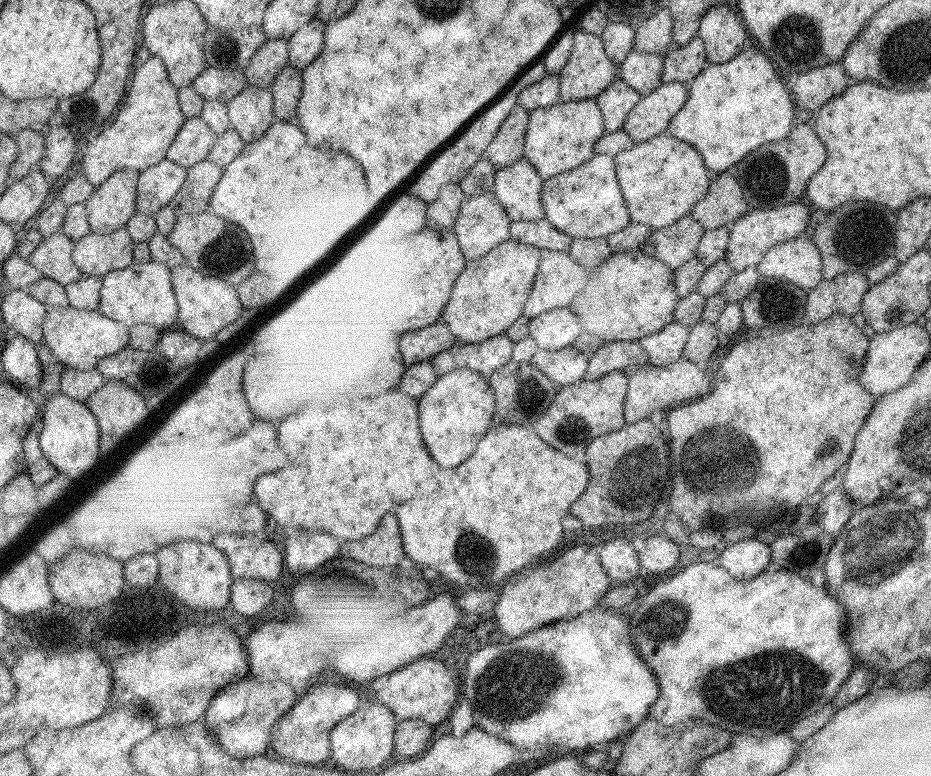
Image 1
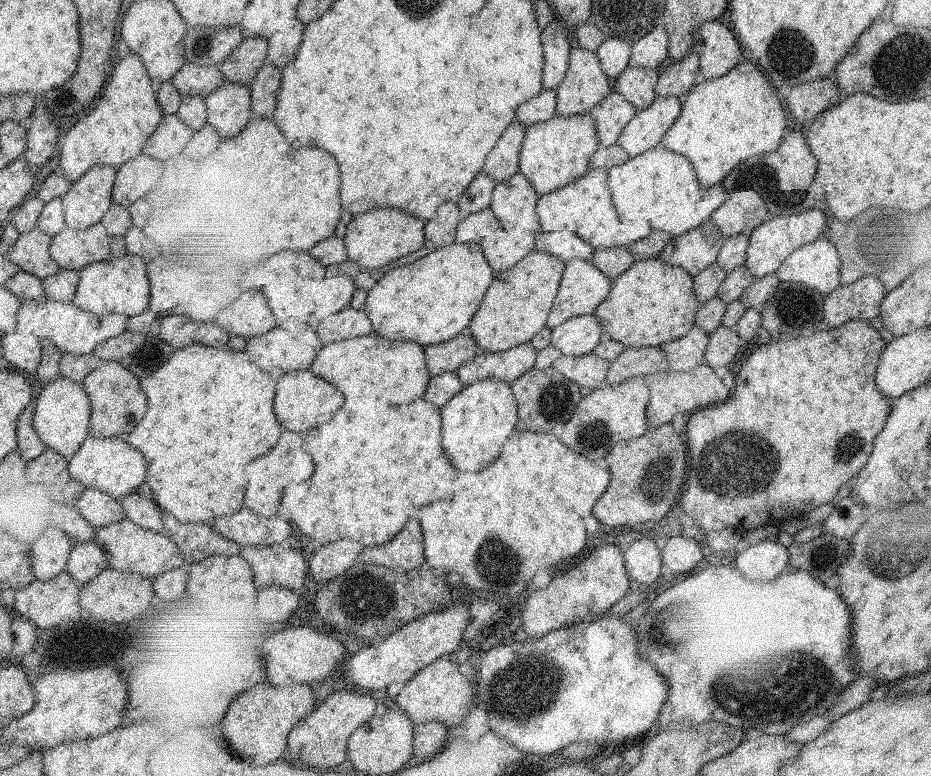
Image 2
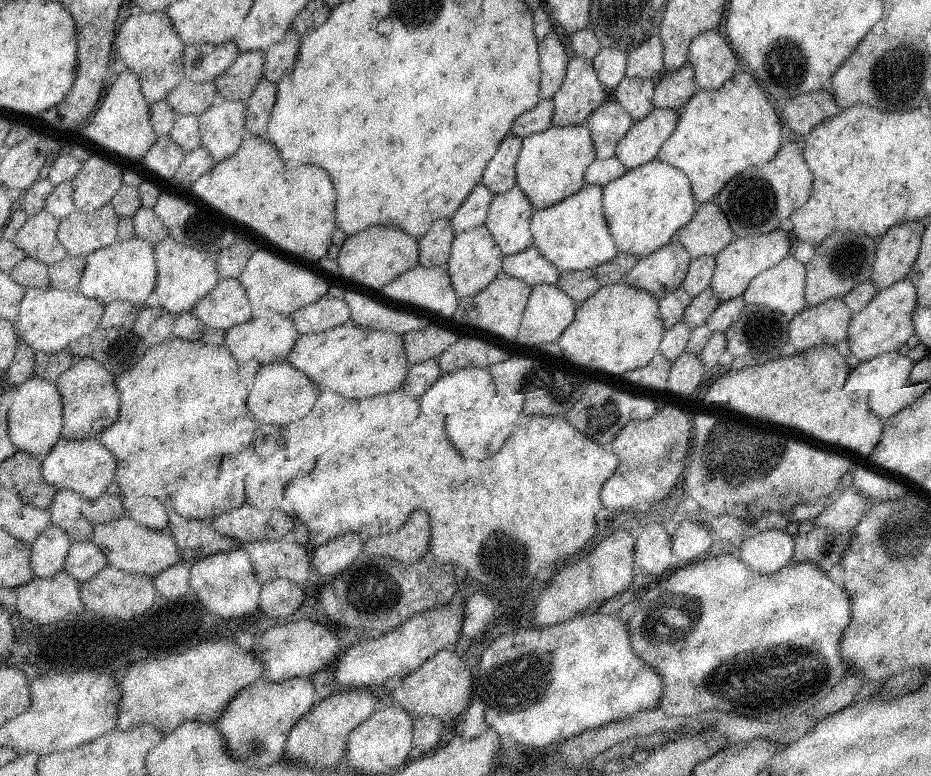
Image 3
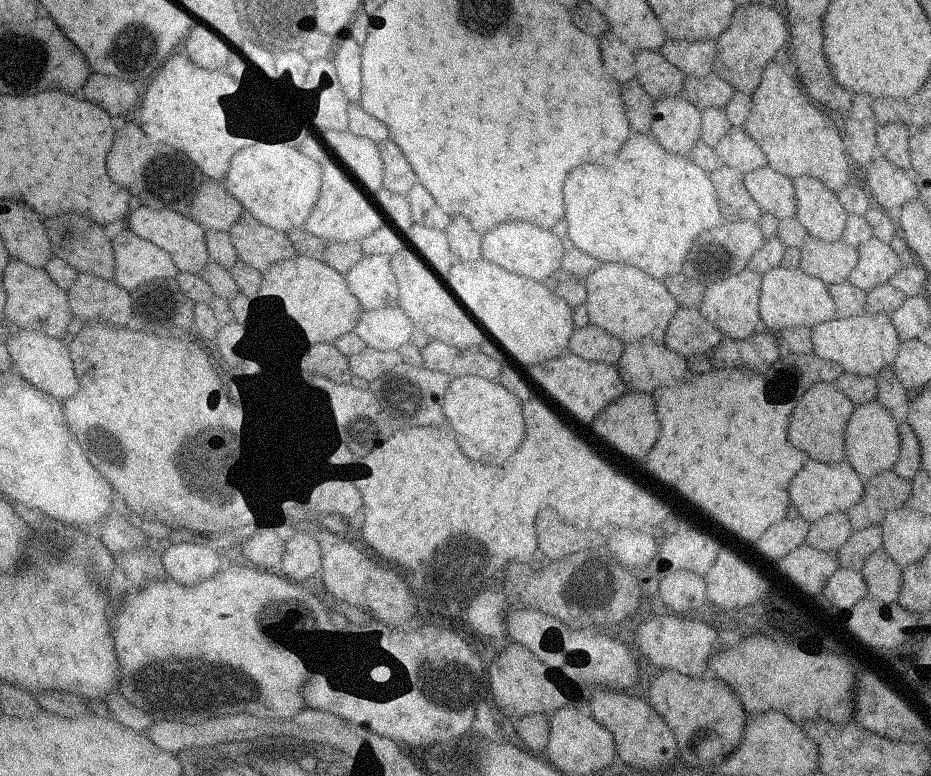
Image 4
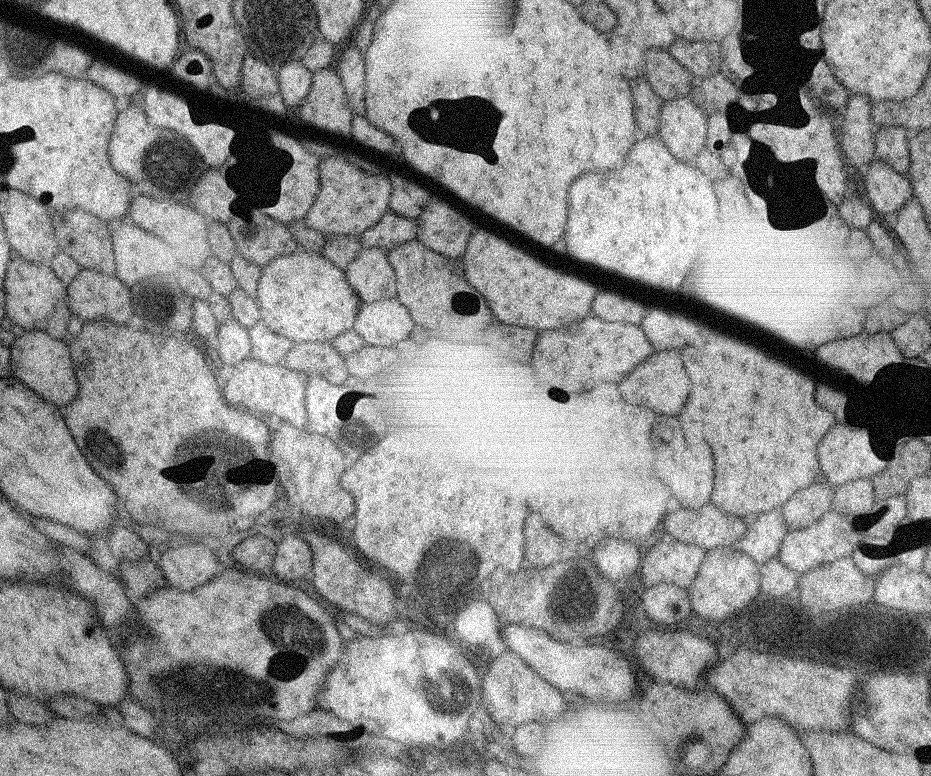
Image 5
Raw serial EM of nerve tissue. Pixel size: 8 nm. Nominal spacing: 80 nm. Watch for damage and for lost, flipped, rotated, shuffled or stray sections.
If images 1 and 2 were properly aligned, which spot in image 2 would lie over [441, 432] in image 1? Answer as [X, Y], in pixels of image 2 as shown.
[462, 437]

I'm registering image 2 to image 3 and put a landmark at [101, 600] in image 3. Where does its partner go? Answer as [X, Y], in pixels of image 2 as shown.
[100, 604]

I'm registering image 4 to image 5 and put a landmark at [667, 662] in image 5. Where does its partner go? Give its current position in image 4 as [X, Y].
[680, 651]

